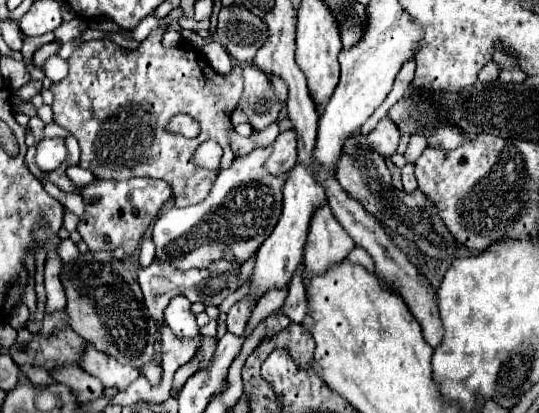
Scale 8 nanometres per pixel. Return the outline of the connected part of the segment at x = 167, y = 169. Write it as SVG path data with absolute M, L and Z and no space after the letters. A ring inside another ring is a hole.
M162 25L156 31L152 31L148 39L144 39L140 47L130 53L124 53L110 39L82 43L68 59L70 65L68 75L62 81L50 85L50 91L54 93L52 113L54 113L54 123L70 131L80 143L82 155L78 167L92 171L94 177L98 179L130 179L130 177L164 179L174 191L176 207L188 207L206 199L218 175L218 171L206 171L192 163L194 149L202 141L212 137L212 123L214 123L214 141L220 143L220 147L224 149L220 169L226 169L234 159L226 133L230 129L230 115L242 93L242 67L234 63L234 73L230 73L230 77L222 77L214 73L210 65L204 63L202 53L198 53L192 47L164 49L160 41L162 41L162 29L166 27L168 25ZM176 113L188 113L190 117L194 117L202 127L200 135L194 139L186 139L180 135L166 133L164 123Z

